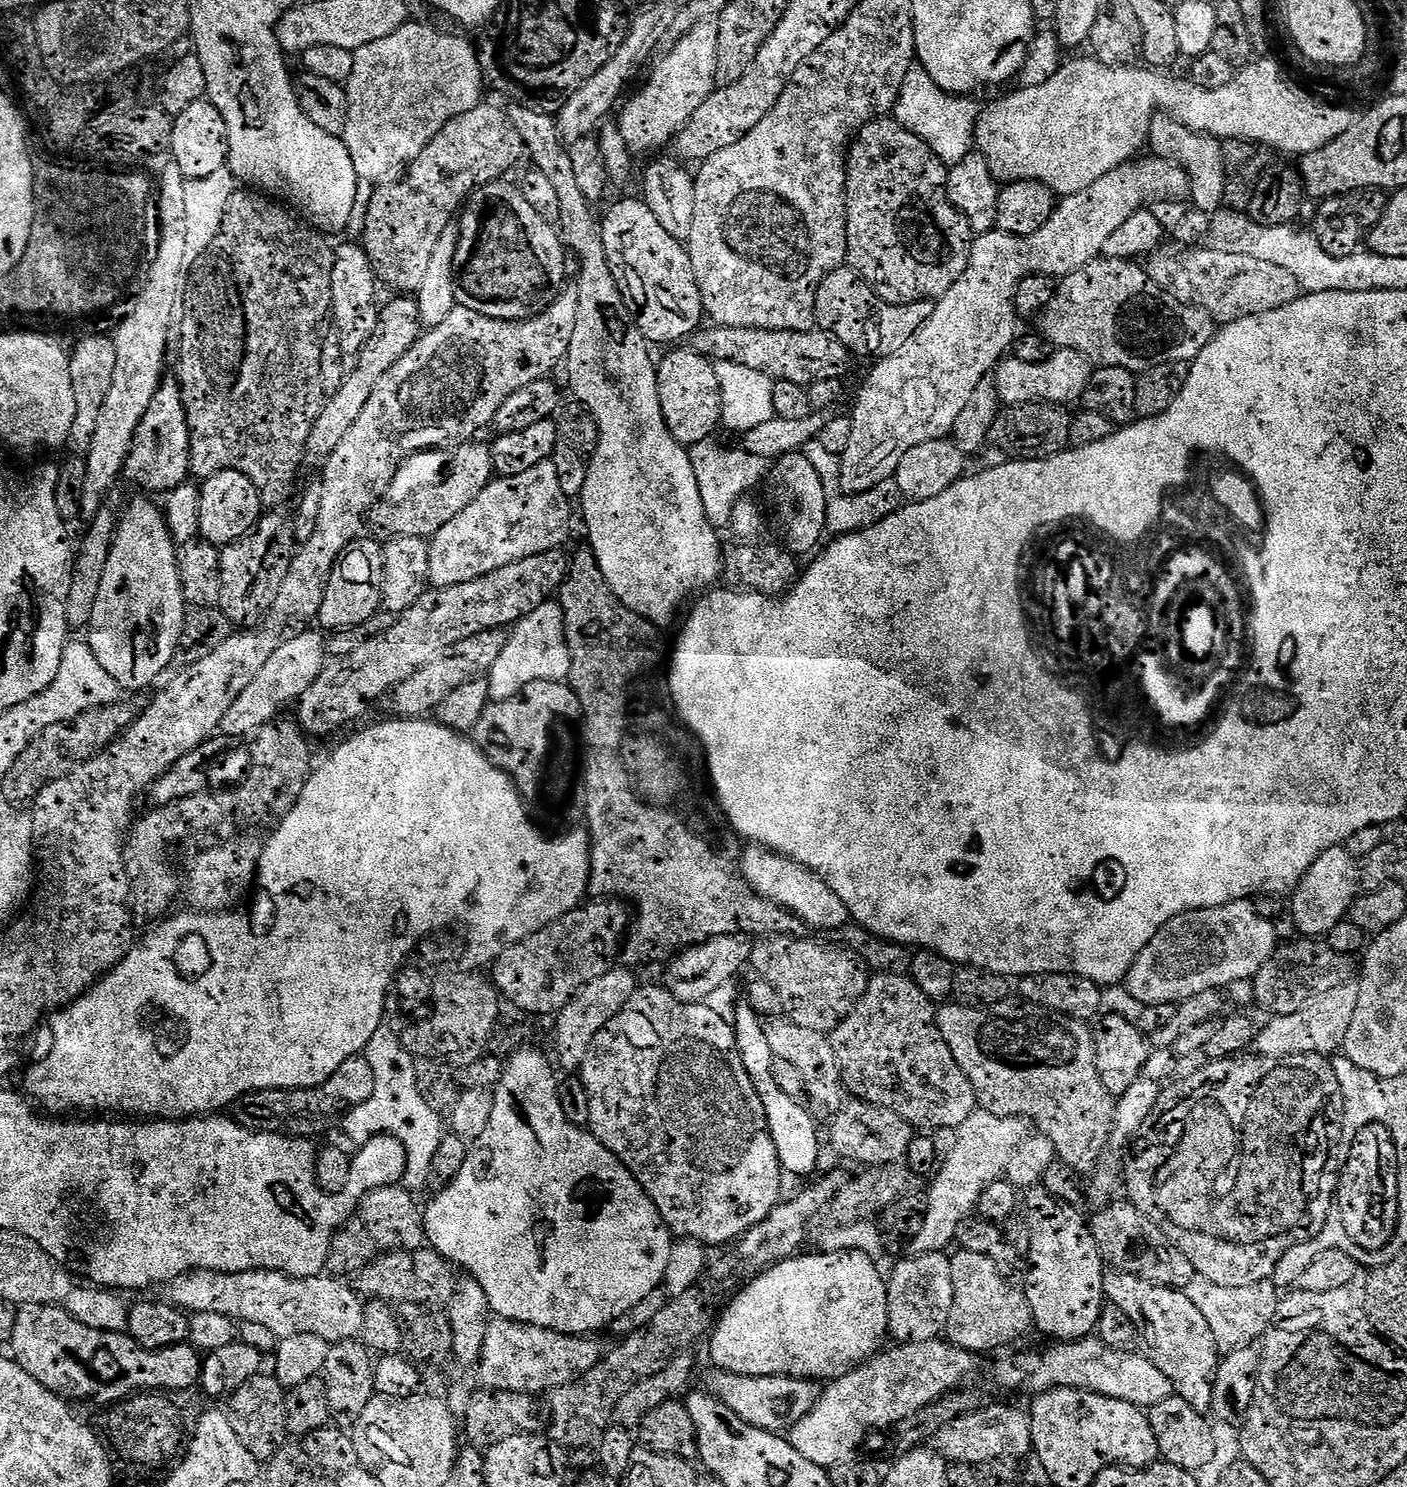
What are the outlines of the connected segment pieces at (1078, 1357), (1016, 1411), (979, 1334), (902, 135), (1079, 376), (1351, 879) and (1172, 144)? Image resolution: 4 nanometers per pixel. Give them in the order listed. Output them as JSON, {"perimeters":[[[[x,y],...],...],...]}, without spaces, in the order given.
{"perimeters":[[[[1085,1338],[1075,1342],[1056,1342],[1045,1352],[1016,1352],[1016,1384],[1007,1385],[1008,1394],[1030,1393],[1037,1396],[1051,1388],[1086,1390],[1104,1397],[1138,1405],[1142,1409],[1152,1408],[1158,1402],[1174,1394],[1173,1384],[1162,1370],[1140,1352],[1124,1352],[1112,1349],[1099,1338]]],[[[992,1404],[989,1408],[969,1411],[947,1427],[950,1429],[950,1455],[947,1459],[957,1464],[977,1464],[994,1458],[1029,1455],[1030,1416],[1012,1404]]],[[[956,1250],[956,1253],[951,1253],[950,1259],[952,1270],[958,1270],[958,1274],[952,1274],[954,1302],[948,1315],[946,1336],[955,1347],[973,1354],[992,1354],[1012,1346],[1019,1336],[1027,1334],[1028,1328],[1030,1332],[1034,1324],[1030,1302],[1019,1287],[1013,1287],[999,1273],[999,1266],[986,1254]]],[[[877,118],[860,129],[856,139],[848,150],[848,181],[846,182],[846,203],[851,207],[851,247],[846,257],[849,265],[860,260],[860,248],[864,248],[864,240],[860,240],[860,232],[864,232],[864,212],[868,216],[876,216],[876,212],[888,212],[888,220],[892,216],[904,215],[904,204],[908,204],[908,196],[940,196],[948,181],[949,169],[913,133],[908,132],[892,118]]],[[[1056,350],[1049,360],[1040,360],[1035,364],[1032,360],[1005,359],[995,369],[994,383],[996,392],[1005,405],[1014,404],[1058,404],[1072,406],[1081,399],[1087,390],[1094,368],[1088,357],[1071,350]]],[[[1340,845],[1324,851],[1293,888],[1290,910],[1292,922],[1301,937],[1317,939],[1327,936],[1336,924],[1345,919],[1359,896],[1359,863],[1346,849],[1345,845]]],[[[1157,114],[1149,128],[1148,141],[1151,155],[1156,158],[1171,160],[1179,164],[1188,175],[1188,195],[1193,204],[1202,211],[1213,214],[1224,204],[1224,167],[1220,157],[1221,141],[1205,135],[1200,135],[1188,129],[1181,121]]]]}

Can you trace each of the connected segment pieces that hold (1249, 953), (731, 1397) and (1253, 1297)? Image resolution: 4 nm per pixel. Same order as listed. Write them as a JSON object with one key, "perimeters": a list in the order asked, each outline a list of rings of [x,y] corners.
{"perimeters":[[[[1244,898],[1233,899],[1231,904],[1196,906],[1192,911],[1176,916],[1166,922],[1150,938],[1150,942],[1132,963],[1126,977],[1127,988],[1200,988],[1214,990],[1227,984],[1251,981],[1262,970],[1262,966],[1276,952],[1276,928],[1264,916],[1259,916]]],[[[733,1370],[713,1371],[712,1385],[710,1391],[712,1395],[718,1397],[734,1414],[742,1418],[755,1428],[761,1428],[767,1432],[784,1434],[808,1411],[811,1410],[814,1399],[813,1381],[795,1380],[793,1376],[776,1374],[777,1376],[739,1376]]],[[[1197,1278],[1188,1283],[1186,1291],[1190,1302],[1194,1302],[1202,1318],[1206,1318],[1210,1334],[1214,1334],[1216,1350],[1221,1354],[1255,1345],[1272,1321],[1277,1319],[1276,1308],[1282,1299],[1281,1293],[1271,1280],[1263,1280],[1254,1286],[1231,1288],[1214,1286],[1214,1282]]]]}

